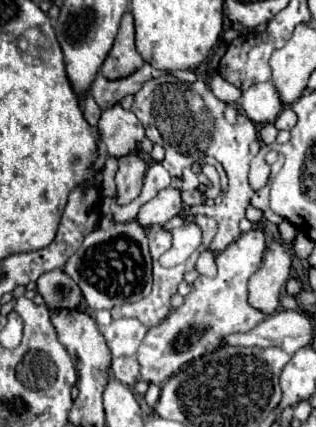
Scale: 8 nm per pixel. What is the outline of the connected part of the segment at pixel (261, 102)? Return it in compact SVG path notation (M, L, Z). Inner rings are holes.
M271 82L255 84L241 96L241 110L249 116L255 124L275 122L279 112L283 110L283 102L279 92Z

